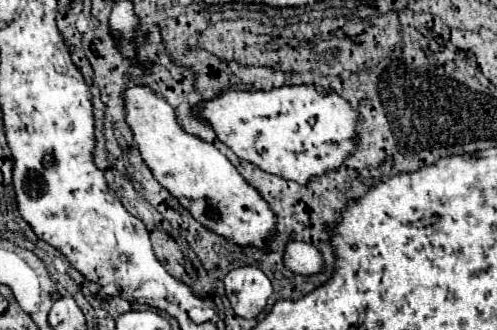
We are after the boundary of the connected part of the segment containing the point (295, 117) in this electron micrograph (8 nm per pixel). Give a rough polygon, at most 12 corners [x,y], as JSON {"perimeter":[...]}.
{"perimeter":[[307,85],[225,91],[201,117],[237,157],[303,185],[359,119]]}

